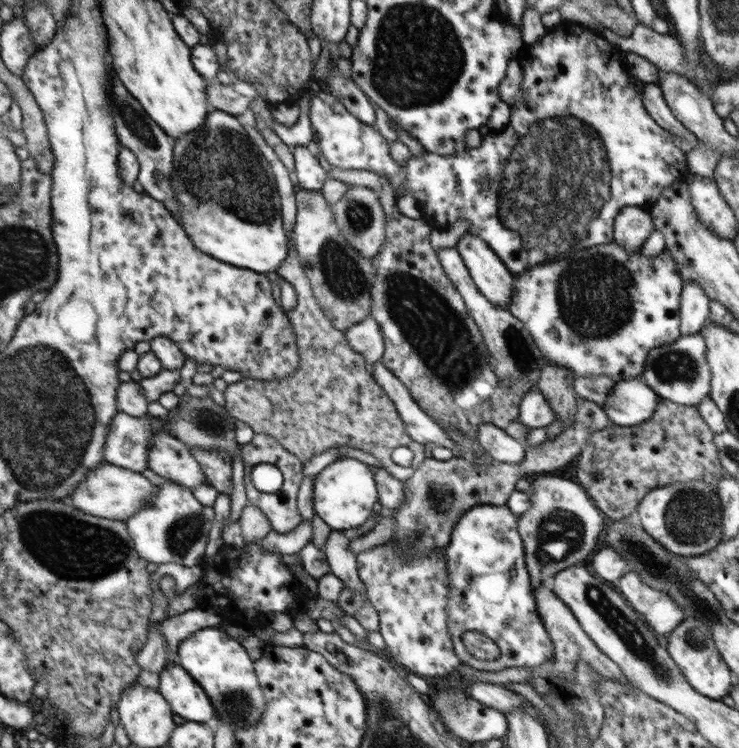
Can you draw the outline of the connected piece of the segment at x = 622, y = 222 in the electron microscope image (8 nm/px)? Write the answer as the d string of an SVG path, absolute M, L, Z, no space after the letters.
M648 206L624 207L615 218L613 240L626 252L636 252L654 231L654 221Z

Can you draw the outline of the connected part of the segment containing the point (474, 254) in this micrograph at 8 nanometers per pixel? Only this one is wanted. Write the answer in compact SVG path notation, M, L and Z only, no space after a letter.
M464 233L456 247L480 294L507 310L514 296L514 276L496 252L472 233Z

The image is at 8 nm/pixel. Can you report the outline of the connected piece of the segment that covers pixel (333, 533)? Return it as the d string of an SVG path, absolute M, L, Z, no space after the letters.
M330 530L330 537L326 541L324 550L330 573L337 577L350 590L365 593L365 584L358 574L357 555L351 551L349 544L352 537L340 530Z

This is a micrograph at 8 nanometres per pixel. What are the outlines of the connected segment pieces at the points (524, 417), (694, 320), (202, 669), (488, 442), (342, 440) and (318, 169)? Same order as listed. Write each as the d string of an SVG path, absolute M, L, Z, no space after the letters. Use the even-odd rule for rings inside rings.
M530 390L521 401L519 417L521 424L528 428L544 428L555 420L554 411L550 409L548 401L537 390Z
M685 284L680 294L680 336L694 336L709 319L711 300L698 284Z
M223 626L197 630L192 636L189 636L178 645L176 653L178 664L188 671L188 674L194 678L210 697L214 708L218 712L218 720L230 723L234 732L238 732L237 728L244 725L255 725L261 719L266 710L267 700L264 698L264 693L260 688L253 660L246 652L246 649L236 639L226 633Z
M490 423L479 424L477 441L495 463L520 464L526 456L526 445L514 440L505 429Z
M295 248L289 249L288 257L284 260L284 264L280 264L276 273L292 285L297 295L297 307L286 312L286 316L290 320L294 338L297 340L300 366L295 374L284 378L258 380L244 377L236 383L228 384L226 391L223 392L225 408L234 418L251 426L255 433L270 436L274 436L274 426L276 426L272 416L276 416L276 422L278 422L278 408L282 408L284 416L286 416L286 426L292 424L292 420L294 420L294 432L278 434L278 441L287 451L294 453L302 464L314 455L326 452L335 446L347 444L347 446L375 456L380 461L382 468L386 469L394 478L401 481L410 478L426 458L424 444L412 440L412 437L406 432L405 424L400 418L394 402L384 393L378 381L366 371L365 358L351 348L345 332L334 328L331 321L324 315L323 309L320 308L314 297L306 270L304 270L304 266L300 265L300 257ZM398 446L406 446L412 450L414 457L411 466L400 466L390 458L392 451Z
M311 146L292 148L298 185L306 191L320 191L327 180L327 172L320 165Z

